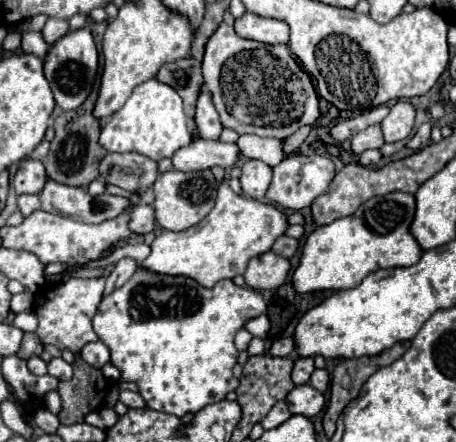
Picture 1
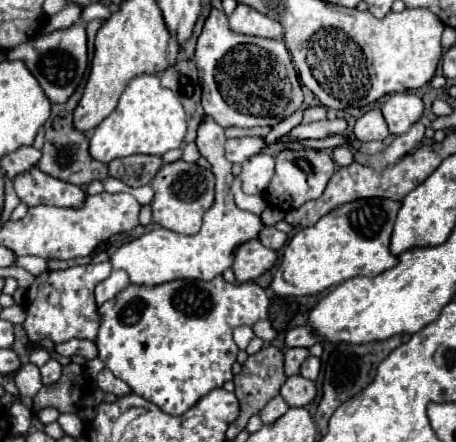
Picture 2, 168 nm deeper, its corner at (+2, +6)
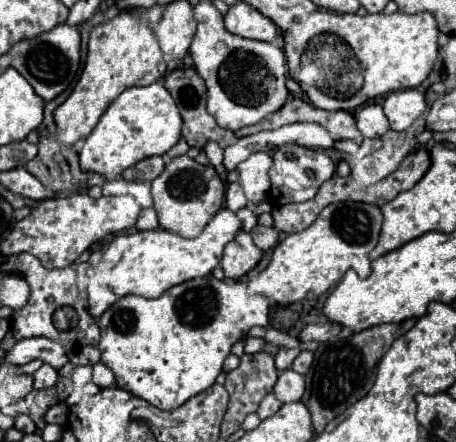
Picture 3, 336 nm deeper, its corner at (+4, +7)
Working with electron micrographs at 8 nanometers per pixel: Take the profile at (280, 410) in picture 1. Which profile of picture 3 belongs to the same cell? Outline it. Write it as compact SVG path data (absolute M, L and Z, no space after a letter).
M268 394L262 402L260 402L260 408L258 408L258 416L260 416L260 420L264 420L264 418L270 418L270 416L274 416L278 410L280 410L280 406L282 406L282 402L280 400L276 400L276 396L274 394Z

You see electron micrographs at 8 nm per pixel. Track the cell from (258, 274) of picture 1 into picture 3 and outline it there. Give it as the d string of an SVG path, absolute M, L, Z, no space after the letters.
M238 232L238 236L224 248L222 268L226 278L238 280L250 272L262 258L262 250L252 242L248 232Z

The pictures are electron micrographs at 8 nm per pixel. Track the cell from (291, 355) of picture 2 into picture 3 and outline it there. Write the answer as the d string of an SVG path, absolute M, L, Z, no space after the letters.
M280 348L278 354L276 354L276 368L282 372L282 370L288 370L294 362L294 358L300 354L300 348L294 348L294 350L288 350L288 348Z

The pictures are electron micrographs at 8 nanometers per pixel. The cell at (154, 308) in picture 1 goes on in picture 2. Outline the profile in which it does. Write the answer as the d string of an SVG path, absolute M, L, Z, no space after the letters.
M222 275L214 277L212 281L190 281L190 279L178 279L178 281L170 281L170 283L164 283L164 285L156 285L156 287L140 287L140 285L128 285L122 293L118 293L116 299L110 299L106 301L100 309L98 309L98 315L100 315L100 331L98 331L98 339L96 339L96 347L98 347L98 357L104 361L104 365L122 381L126 381L130 385L130 389L144 397L146 401L158 405L164 413L168 415L182 415L186 413L192 405L196 405L200 401L200 397L204 397L206 393L210 393L212 389L216 387L222 387L226 381L230 381L234 375L232 375L232 363L236 361L236 355L238 355L238 347L236 343L232 341L232 331L240 325L254 325L262 319L268 317L268 295L262 287L258 287L256 283L226 283L222 279Z

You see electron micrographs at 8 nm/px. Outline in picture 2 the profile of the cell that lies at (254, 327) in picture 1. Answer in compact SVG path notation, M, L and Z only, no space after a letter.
M258 321L258 325L254 325L252 329L254 329L256 337L260 337L262 341L274 341L276 339L276 331L272 329L270 321Z

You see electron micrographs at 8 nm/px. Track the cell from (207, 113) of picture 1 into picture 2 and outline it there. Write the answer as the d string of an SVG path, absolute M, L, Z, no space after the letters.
M206 117L204 123L198 127L196 145L198 145L198 151L202 153L202 157L206 157L208 163L212 165L212 173L216 177L216 199L214 199L214 205L204 215L202 229L190 237L190 235L174 233L164 227L154 227L152 231L136 237L116 249L116 253L110 257L110 265L114 271L116 269L126 271L130 277L130 283L144 285L144 287L162 285L162 283L176 281L176 279L210 281L216 275L222 275L226 269L232 267L234 251L242 243L258 237L258 231L262 229L260 217L250 211L238 209L234 203L230 190L234 175L232 174L232 163L226 161L226 157L224 157L224 143L226 143L224 129L212 117Z

